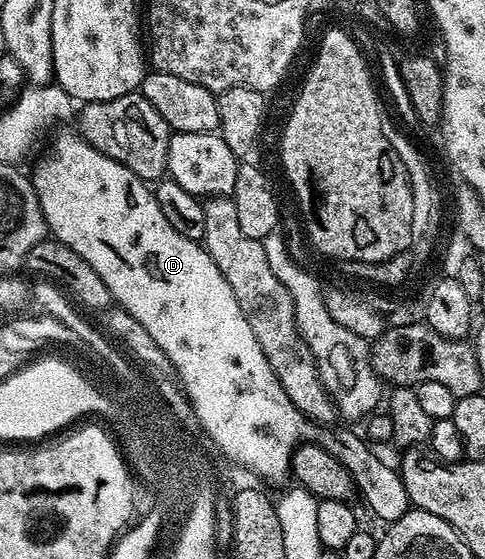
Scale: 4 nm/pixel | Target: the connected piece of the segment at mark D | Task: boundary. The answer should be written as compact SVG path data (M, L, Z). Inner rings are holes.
M71 131L55 137L50 156L32 172L32 182L53 238L80 253L80 257L100 273L111 294L122 301L121 306L126 312L152 333L167 360L171 364L174 362L173 370L182 374L181 382L188 382L193 389L199 414L203 414L212 429L225 440L221 447L239 455L241 463L248 465L251 476L258 478L259 475L270 483L282 483L291 478L295 449L303 443L318 444L345 465L355 488L378 518L387 523L399 520L412 505L401 472L376 455L359 432L321 425L296 407L288 393L284 393L268 357L264 357L264 349L260 349L260 341L256 333L252 333L252 325L240 301L236 301L232 285L228 285L224 273L220 273L205 246L184 237L184 233L171 225L170 218L158 204L157 194L146 188L149 187L147 180L117 163L112 156L97 151L89 139Z

